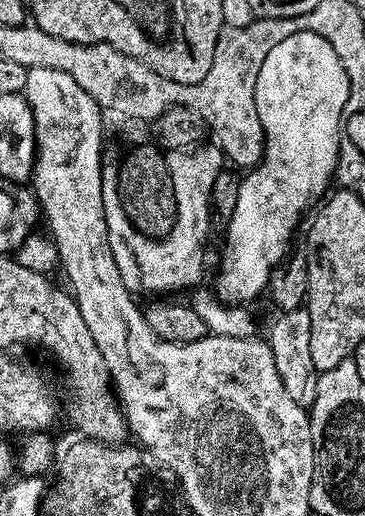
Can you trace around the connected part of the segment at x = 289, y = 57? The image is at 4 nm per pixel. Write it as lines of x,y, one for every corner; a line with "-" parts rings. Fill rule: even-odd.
295,32
294,36
286,36
286,40
279,42
270,56
262,60
256,85
256,103
264,133
264,159
240,178
238,205
234,207
234,220
230,220
230,228
223,239
224,255
220,258
220,271
216,274
214,285
214,293
221,302
248,304
246,302
254,301
259,294
267,291
274,268
293,245
292,233
296,225
300,221
303,223
309,211
329,193
340,155
342,119
349,109
348,98
348,77
346,68
342,68
342,60
338,60
334,48
314,32

